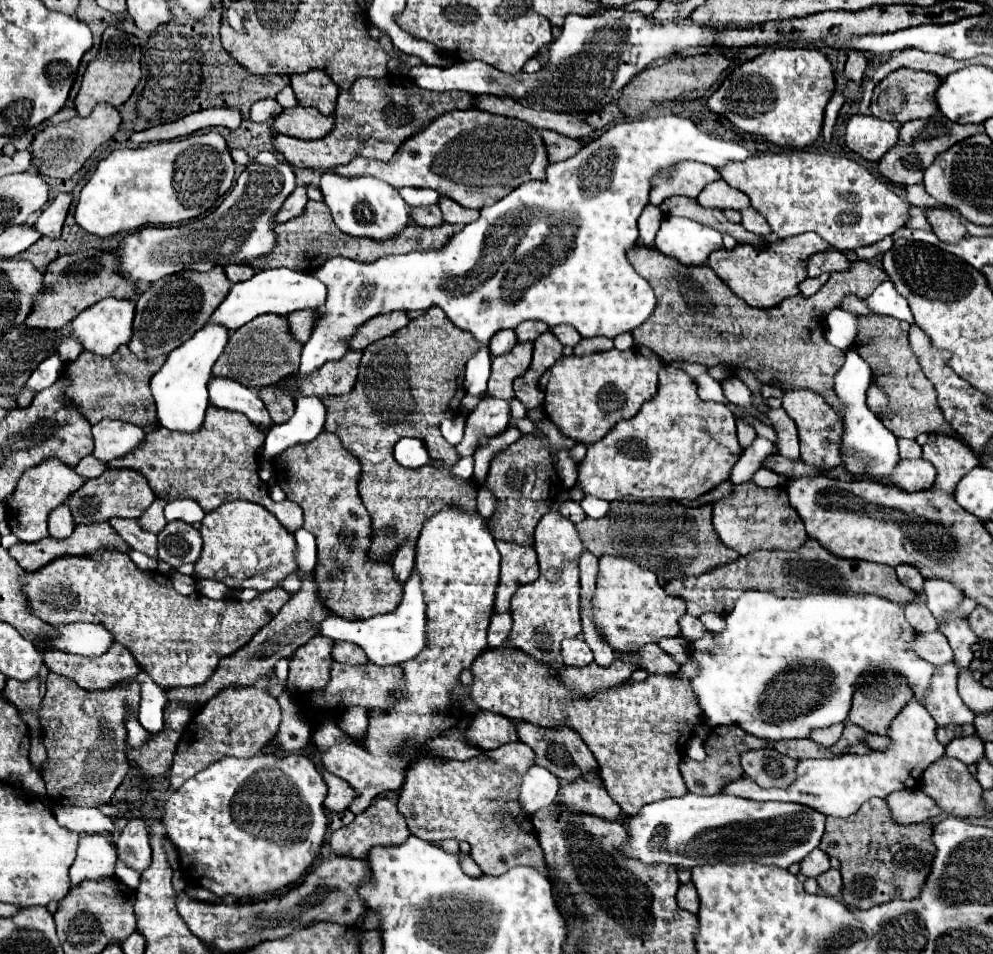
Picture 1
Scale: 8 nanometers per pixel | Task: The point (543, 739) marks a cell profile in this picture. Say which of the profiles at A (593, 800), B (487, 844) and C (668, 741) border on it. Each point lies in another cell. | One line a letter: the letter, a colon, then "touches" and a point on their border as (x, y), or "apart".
A: touches (580, 777)
B: touches (531, 749)
C: touches (573, 731)

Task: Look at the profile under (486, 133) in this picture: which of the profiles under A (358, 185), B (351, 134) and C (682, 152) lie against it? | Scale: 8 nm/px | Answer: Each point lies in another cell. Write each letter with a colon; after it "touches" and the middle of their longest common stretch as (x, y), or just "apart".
A: touches (365, 175)
B: touches (404, 141)
C: touches (517, 188)

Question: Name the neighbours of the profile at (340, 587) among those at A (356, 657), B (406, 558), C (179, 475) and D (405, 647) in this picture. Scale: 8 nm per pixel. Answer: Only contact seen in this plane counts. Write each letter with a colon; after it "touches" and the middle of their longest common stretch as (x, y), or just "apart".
A: apart
B: touches (393, 575)
C: touches (298, 506)
D: touches (392, 609)

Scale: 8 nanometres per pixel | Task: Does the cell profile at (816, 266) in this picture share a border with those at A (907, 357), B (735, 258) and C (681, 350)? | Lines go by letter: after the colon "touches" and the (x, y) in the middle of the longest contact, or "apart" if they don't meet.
A: apart
B: touches (811, 256)
C: touches (843, 271)

